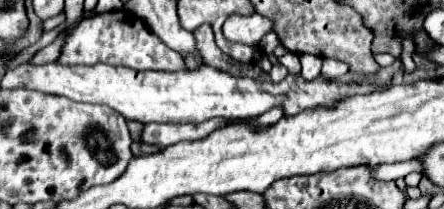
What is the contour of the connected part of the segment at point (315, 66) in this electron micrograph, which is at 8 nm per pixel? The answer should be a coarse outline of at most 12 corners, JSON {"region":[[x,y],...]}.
{"region":[[300,54],[302,78],[320,74],[322,58]]}

